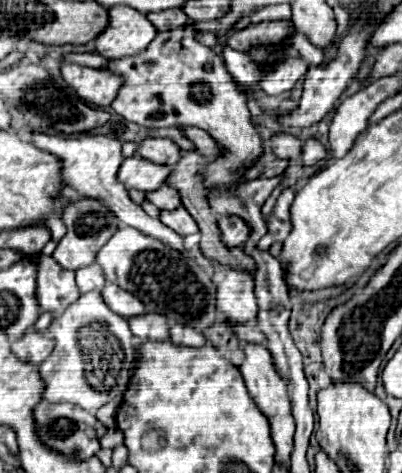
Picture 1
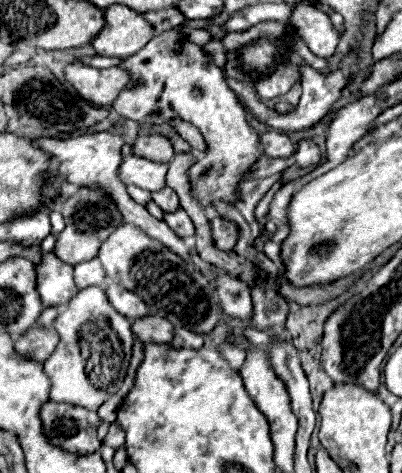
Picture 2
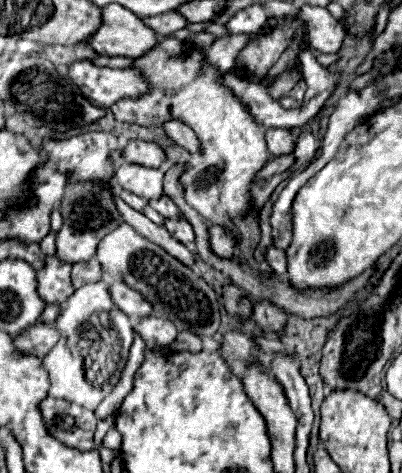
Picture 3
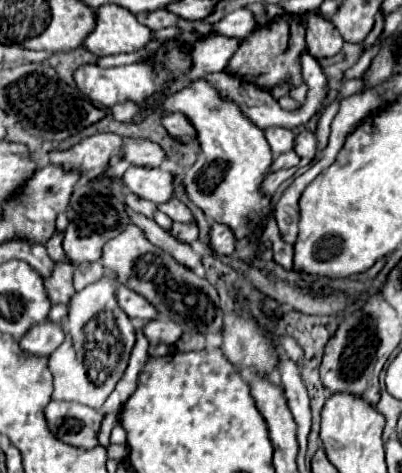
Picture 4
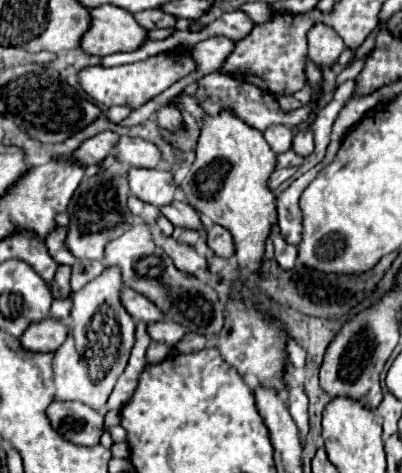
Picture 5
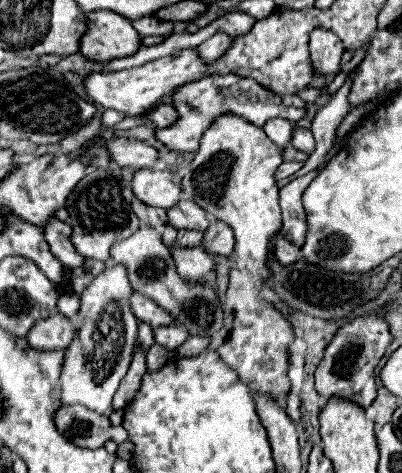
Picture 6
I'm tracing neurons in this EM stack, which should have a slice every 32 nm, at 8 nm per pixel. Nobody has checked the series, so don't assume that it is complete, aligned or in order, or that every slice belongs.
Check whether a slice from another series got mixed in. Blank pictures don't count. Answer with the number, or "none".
none

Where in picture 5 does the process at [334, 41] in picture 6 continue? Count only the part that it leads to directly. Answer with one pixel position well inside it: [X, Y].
[325, 45]

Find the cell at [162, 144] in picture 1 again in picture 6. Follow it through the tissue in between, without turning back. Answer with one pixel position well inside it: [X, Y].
[127, 151]

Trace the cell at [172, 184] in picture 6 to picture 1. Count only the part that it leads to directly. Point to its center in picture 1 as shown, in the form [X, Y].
[139, 174]

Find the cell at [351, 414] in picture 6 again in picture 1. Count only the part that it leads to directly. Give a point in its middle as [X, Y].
[353, 424]

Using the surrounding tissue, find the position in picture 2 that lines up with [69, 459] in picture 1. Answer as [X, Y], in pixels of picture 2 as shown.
[71, 460]

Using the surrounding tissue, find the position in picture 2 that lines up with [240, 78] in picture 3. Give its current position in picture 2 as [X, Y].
[234, 76]

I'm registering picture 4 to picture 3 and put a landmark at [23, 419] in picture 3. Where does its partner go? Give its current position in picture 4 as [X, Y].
[23, 424]

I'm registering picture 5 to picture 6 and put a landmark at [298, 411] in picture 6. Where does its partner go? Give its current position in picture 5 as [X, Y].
[301, 413]

